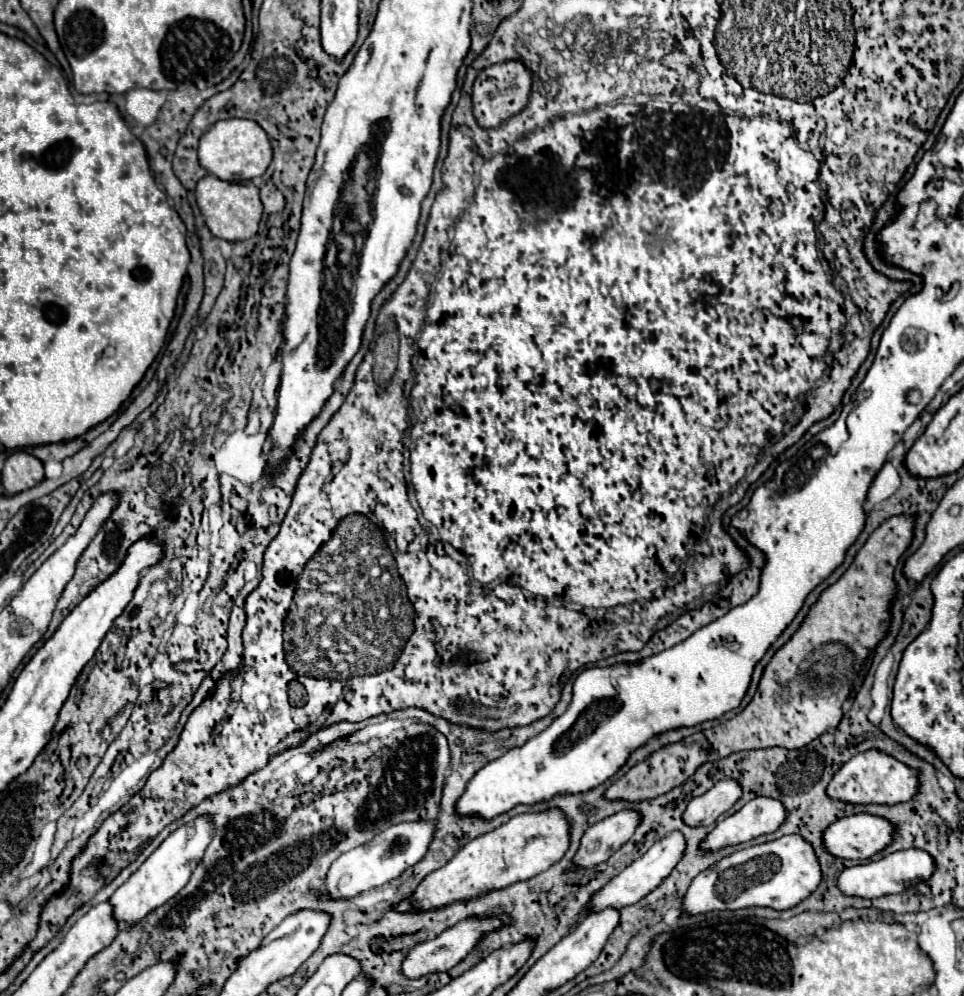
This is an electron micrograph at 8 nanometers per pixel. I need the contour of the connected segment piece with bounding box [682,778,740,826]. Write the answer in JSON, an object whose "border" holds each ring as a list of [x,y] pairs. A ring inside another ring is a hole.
{"border":[[[720,780],[706,794],[692,798],[682,814],[682,822],[688,826],[710,826],[720,814],[730,810],[740,798],[740,786],[732,780]]]}

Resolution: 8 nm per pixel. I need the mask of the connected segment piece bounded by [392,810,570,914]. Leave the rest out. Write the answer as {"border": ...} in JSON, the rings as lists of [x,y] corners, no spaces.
{"border":[[[548,810],[542,814],[518,814],[510,818],[504,826],[474,838],[464,848],[460,848],[454,858],[430,872],[416,890],[392,906],[398,914],[418,914],[440,910],[456,902],[468,902],[486,896],[492,890],[508,888],[516,882],[530,880],[540,872],[556,864],[570,844],[570,824],[560,810]]]}

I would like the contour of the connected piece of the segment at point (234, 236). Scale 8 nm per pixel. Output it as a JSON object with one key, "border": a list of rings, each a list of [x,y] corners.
{"border":[[[208,174],[196,186],[196,202],[210,232],[222,240],[228,240],[228,242],[248,240],[258,232],[258,224],[262,218],[262,202],[258,196],[258,188],[252,182],[250,184],[224,182]]]}

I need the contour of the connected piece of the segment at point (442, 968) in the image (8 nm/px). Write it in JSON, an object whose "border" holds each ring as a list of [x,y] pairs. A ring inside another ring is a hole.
{"border":[[[468,918],[460,924],[456,924],[452,930],[446,930],[442,932],[438,938],[434,940],[428,940],[428,942],[422,942],[422,944],[416,944],[404,958],[402,962],[402,974],[410,980],[416,980],[416,978],[422,978],[422,976],[428,976],[428,974],[438,974],[438,972],[446,972],[450,970],[452,966],[456,966],[476,944],[478,940],[482,938],[484,932],[490,932],[490,930],[496,930],[500,928],[500,918]]]}

